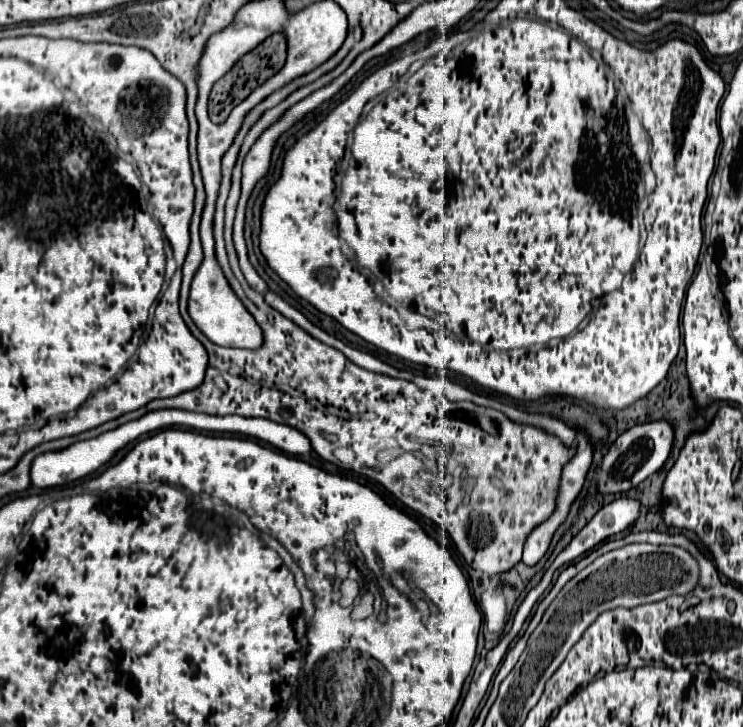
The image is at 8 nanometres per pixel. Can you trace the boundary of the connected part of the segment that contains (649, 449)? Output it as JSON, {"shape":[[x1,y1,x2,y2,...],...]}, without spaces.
{"shape":[[659,420,659,422,647,422,647,424,637,424,629,430,625,430,607,450,603,456,601,466,597,468,597,492,599,494,617,494,617,492,627,492,629,488,637,486,643,482,647,476,657,472,665,460,669,458,673,444,673,428,669,422]]}

